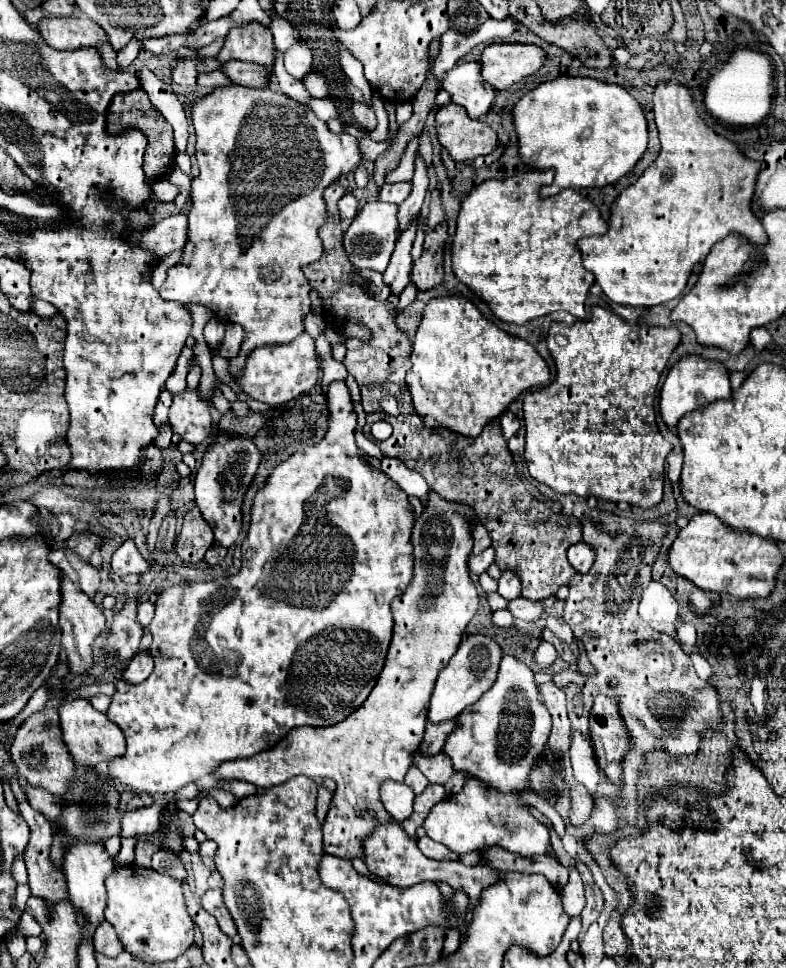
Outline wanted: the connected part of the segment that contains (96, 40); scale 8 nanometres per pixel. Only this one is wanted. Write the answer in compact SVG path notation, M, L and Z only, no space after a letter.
M45 18L37 24L43 40L57 50L77 50L107 42L105 30L89 18Z

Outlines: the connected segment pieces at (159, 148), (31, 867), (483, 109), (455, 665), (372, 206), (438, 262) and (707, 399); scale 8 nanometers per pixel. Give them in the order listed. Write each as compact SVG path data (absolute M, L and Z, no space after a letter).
M143 88L113 98L113 104L109 106L109 132L121 132L121 128L141 128L141 132L149 136L149 150L145 152L145 170L151 176L167 176L167 172L173 168L173 128L153 106Z
M13 770L11 774L11 790L19 802L19 810L21 810L21 816L23 820L29 824L31 828L31 838L29 838L29 844L25 848L25 864L27 864L27 870L29 870L29 888L31 888L31 894L33 896L39 896L39 898L45 898L45 900L51 900L51 902L57 902L57 900L63 900L67 898L67 882L65 882L65 876L61 870L57 870L51 862L49 862L49 848L51 848L51 836L53 836L53 830L51 830L51 822L41 814L37 812L31 804L29 804L29 798L25 796L25 790L21 788L19 784L19 772Z
M463 62L463 64L457 64L453 70L447 72L447 76L443 80L443 88L451 94L451 100L455 104L459 104L459 106L463 106L467 110L467 114L471 118L481 118L483 114L487 114L493 108L495 94L497 94L497 90L483 78L481 64L479 62Z
M465 634L455 656L449 660L445 670L439 672L439 678L437 678L433 696L431 696L429 722L441 722L441 720L455 718L459 716L461 710L475 704L497 680L501 658L503 658L503 648L493 638L485 634Z
M375 200L375 202L367 202L361 208L361 212L355 216L349 230L343 236L343 246L345 246L345 252L351 260L351 264L357 270L371 268L377 272L385 272L385 268L389 264L389 256L395 248L397 234L399 234L397 212L399 212L399 206L391 206L391 204L385 204L381 200Z
M439 224L429 232L421 258L413 264L411 278L419 290L435 288L443 282L443 244L447 242L447 224Z
M685 356L669 370L669 374L665 378L665 384L663 384L661 396L659 396L659 412L661 412L663 422L669 428L673 428L687 412L693 412L711 402L729 400L729 398L731 398L729 372L725 370L723 364L711 362L711 360L705 360L699 356Z

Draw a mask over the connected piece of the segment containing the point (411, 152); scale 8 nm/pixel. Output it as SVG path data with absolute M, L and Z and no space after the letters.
M419 136L409 140L409 144L405 148L405 154L401 158L401 164L387 176L387 182L403 182L403 180L413 178L413 160L415 160L417 148L419 148Z

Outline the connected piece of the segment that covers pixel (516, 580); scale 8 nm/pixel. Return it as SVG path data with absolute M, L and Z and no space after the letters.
M503 570L499 578L499 590L505 600L515 600L521 596L521 578L513 570Z

